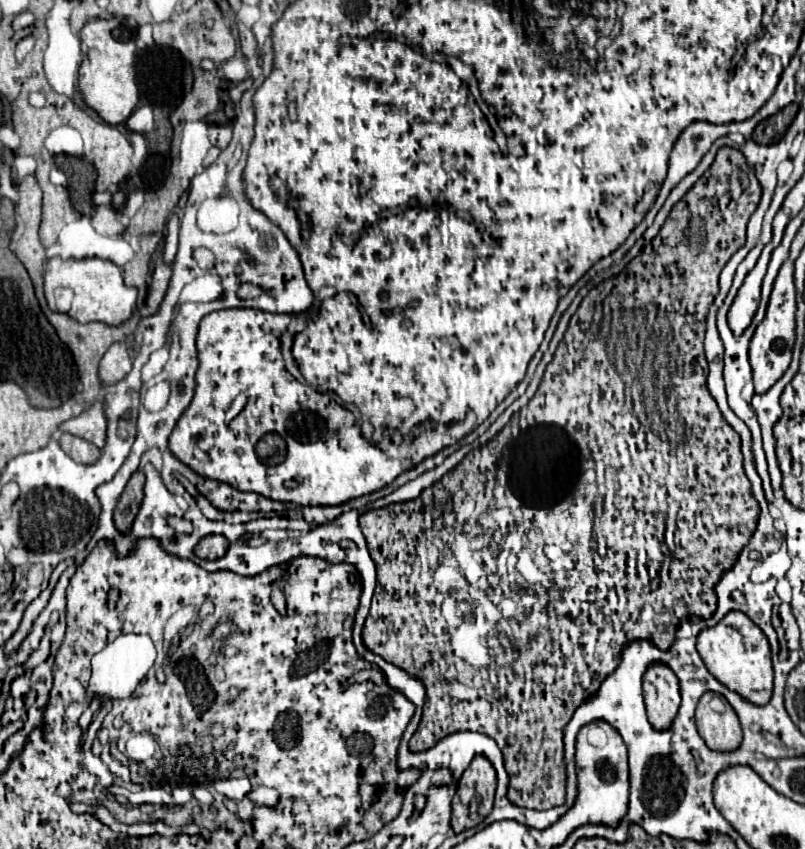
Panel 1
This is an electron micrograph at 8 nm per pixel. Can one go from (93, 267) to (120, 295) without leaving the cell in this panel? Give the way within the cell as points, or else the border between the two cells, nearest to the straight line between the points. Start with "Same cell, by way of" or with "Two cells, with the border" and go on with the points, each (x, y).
Same cell, by way of (104, 284)

